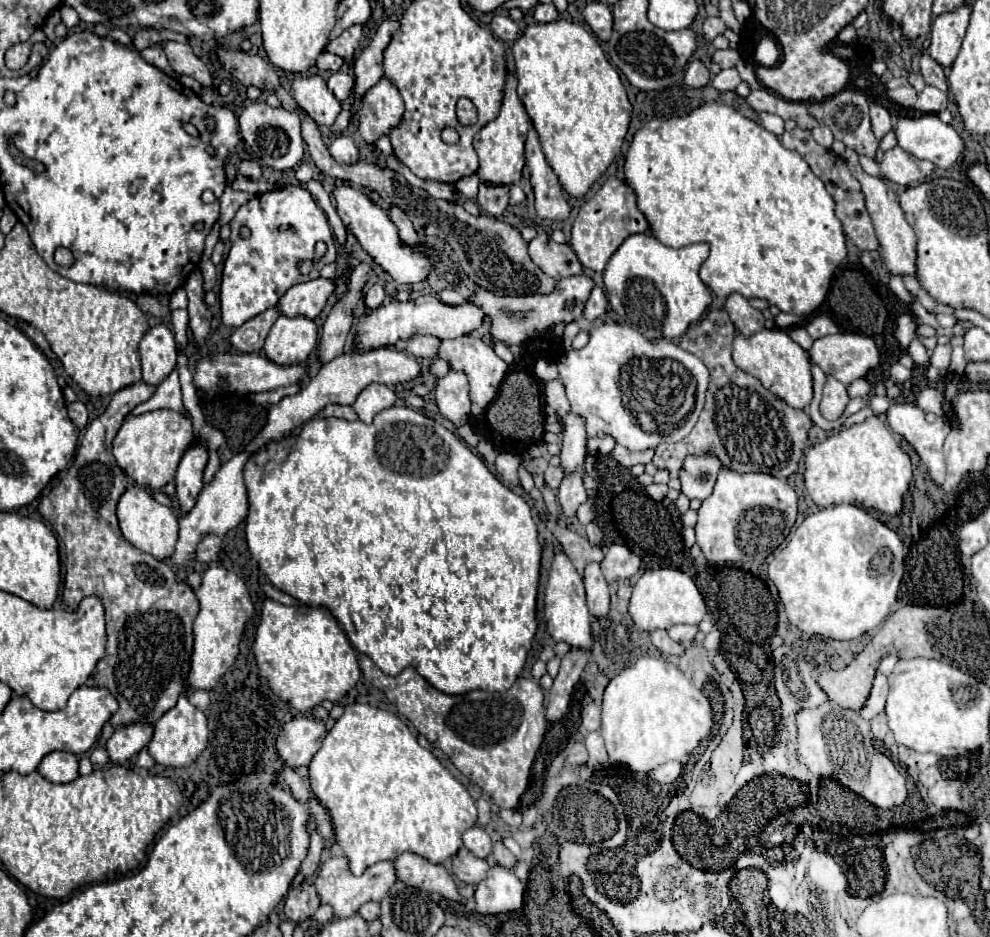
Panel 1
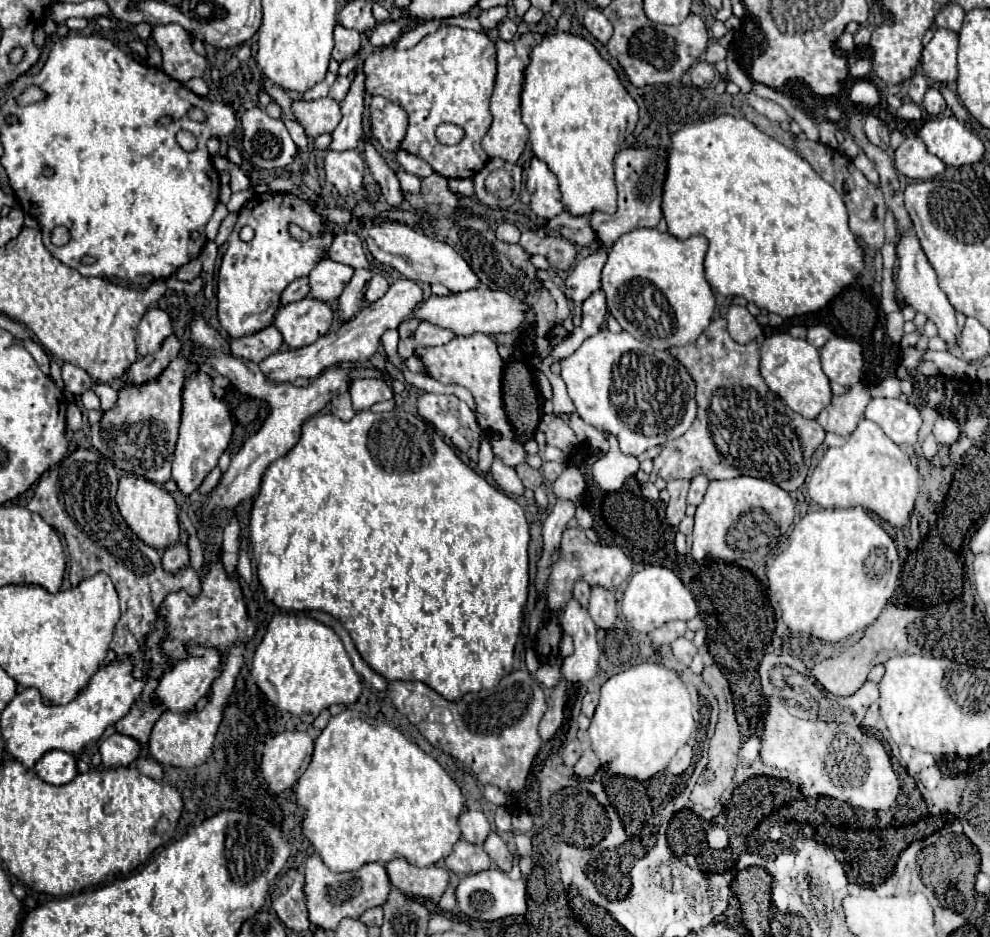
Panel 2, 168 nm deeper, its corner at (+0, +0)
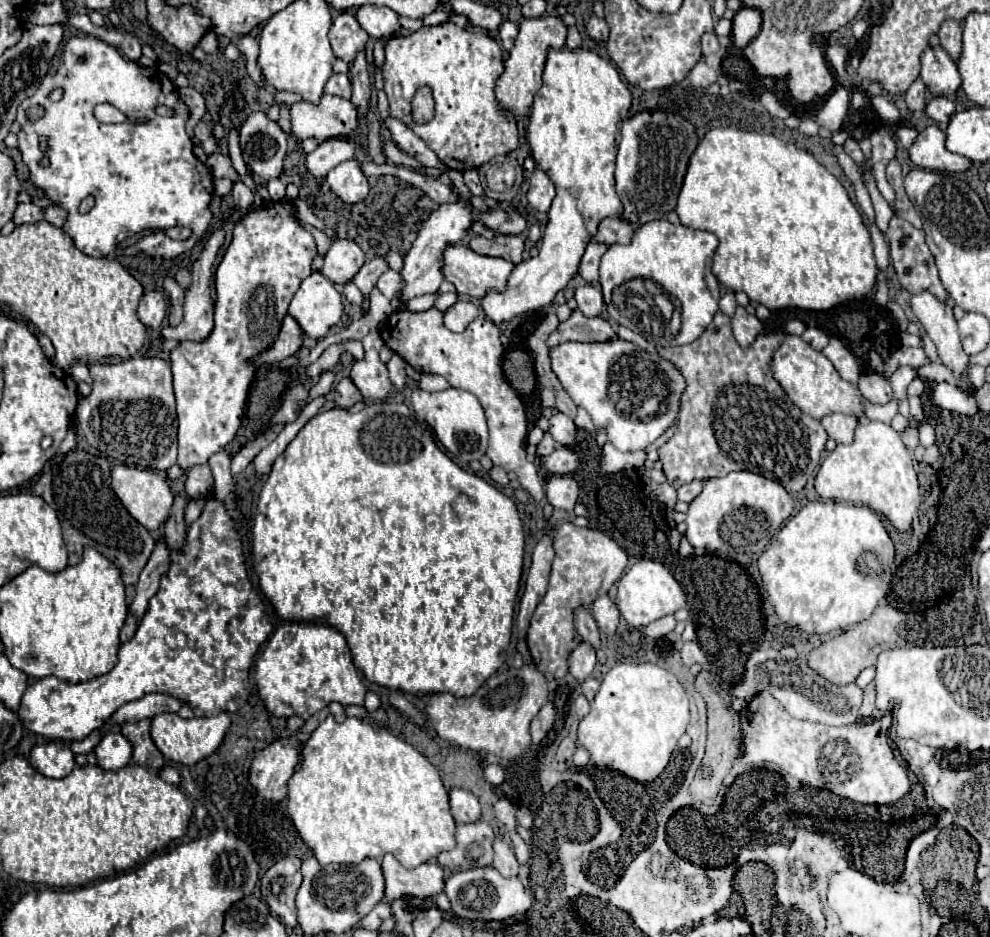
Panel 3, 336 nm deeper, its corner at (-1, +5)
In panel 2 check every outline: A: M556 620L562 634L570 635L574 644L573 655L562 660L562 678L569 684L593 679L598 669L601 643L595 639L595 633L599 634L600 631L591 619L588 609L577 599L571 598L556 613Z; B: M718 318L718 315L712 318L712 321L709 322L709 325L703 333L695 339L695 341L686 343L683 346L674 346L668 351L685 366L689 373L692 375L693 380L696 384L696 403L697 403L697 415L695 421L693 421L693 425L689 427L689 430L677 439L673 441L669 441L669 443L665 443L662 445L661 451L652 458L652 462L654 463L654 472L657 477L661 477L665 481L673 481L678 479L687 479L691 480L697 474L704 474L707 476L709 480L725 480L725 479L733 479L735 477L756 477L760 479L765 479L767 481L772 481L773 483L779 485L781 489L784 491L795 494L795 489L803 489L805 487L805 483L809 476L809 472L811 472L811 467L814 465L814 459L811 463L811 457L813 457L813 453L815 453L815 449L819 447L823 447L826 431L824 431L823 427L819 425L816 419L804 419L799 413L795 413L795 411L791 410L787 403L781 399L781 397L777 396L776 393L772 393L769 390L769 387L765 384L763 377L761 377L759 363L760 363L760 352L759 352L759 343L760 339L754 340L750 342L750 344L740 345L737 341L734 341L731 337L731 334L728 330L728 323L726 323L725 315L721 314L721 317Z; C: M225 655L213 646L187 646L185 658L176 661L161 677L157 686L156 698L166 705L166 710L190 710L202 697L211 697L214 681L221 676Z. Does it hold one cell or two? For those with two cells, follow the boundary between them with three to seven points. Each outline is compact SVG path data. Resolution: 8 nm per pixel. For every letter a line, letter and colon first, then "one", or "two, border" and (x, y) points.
A: one
B: one
C: one

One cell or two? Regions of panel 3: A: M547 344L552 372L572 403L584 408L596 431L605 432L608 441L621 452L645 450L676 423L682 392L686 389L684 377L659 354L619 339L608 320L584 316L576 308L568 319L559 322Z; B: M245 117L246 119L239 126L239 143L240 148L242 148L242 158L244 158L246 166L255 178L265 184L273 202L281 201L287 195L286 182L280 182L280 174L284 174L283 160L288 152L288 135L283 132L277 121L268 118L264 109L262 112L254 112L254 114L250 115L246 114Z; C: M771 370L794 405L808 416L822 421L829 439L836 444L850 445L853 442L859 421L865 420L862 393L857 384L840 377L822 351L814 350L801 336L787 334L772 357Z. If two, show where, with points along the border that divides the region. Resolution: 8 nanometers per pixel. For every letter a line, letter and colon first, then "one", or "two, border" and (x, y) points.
A: two, border (618, 339), (598, 342), (563, 341), (549, 347)
B: one
C: two, border (822, 420), (826, 415), (837, 412), (853, 415), (859, 420)

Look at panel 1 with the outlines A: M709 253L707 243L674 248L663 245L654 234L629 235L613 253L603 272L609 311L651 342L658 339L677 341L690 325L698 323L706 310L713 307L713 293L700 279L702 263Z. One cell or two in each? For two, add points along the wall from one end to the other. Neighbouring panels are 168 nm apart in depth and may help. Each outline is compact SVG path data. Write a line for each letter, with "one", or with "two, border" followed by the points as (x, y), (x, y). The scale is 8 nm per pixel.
A: one

